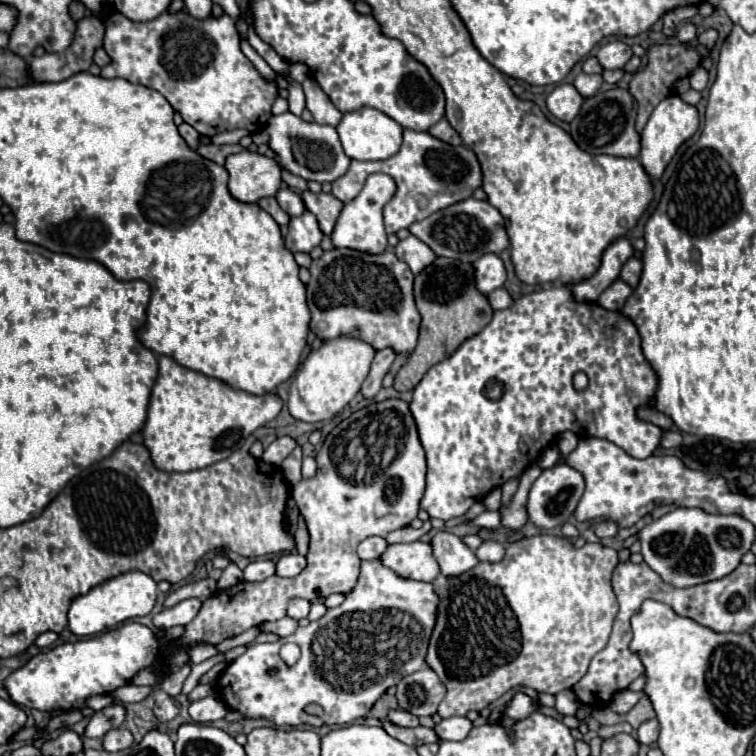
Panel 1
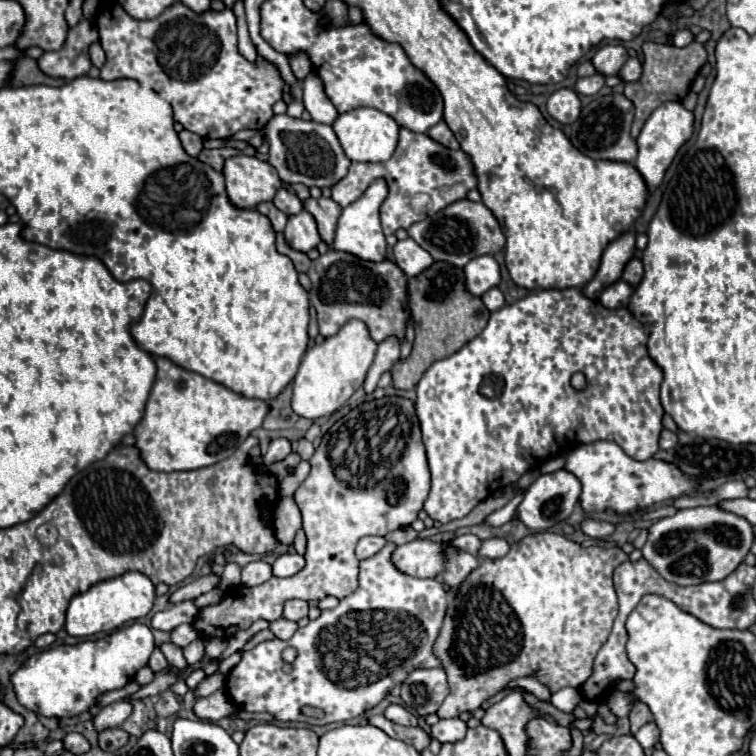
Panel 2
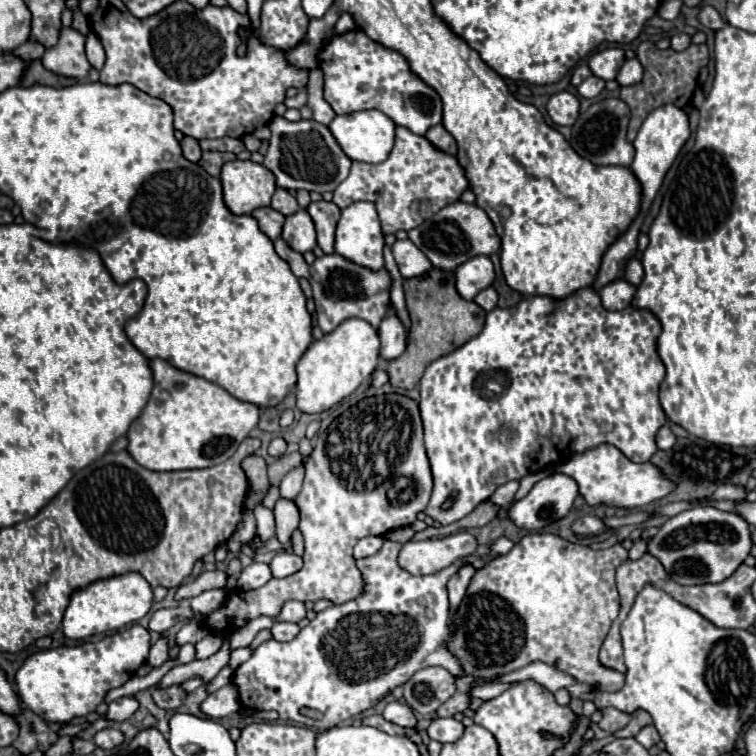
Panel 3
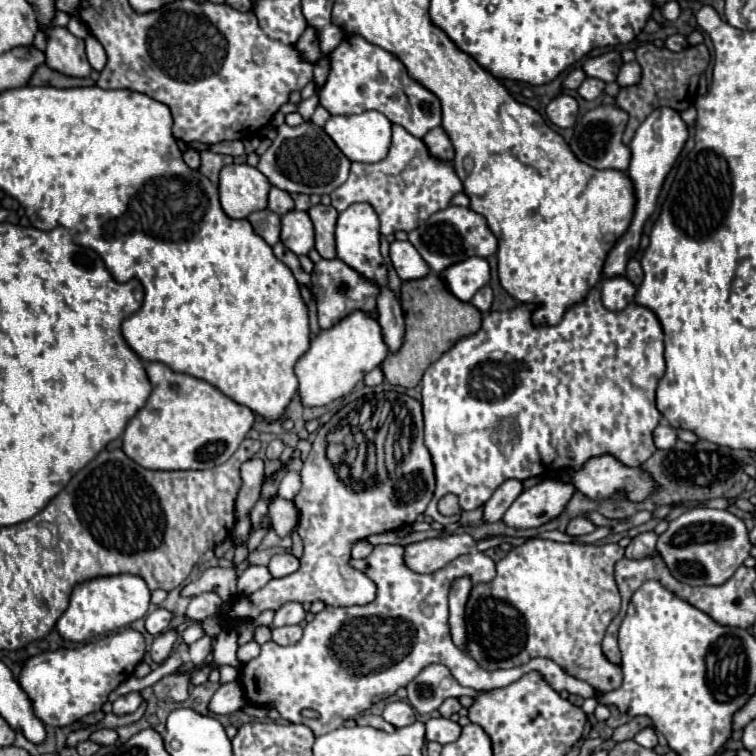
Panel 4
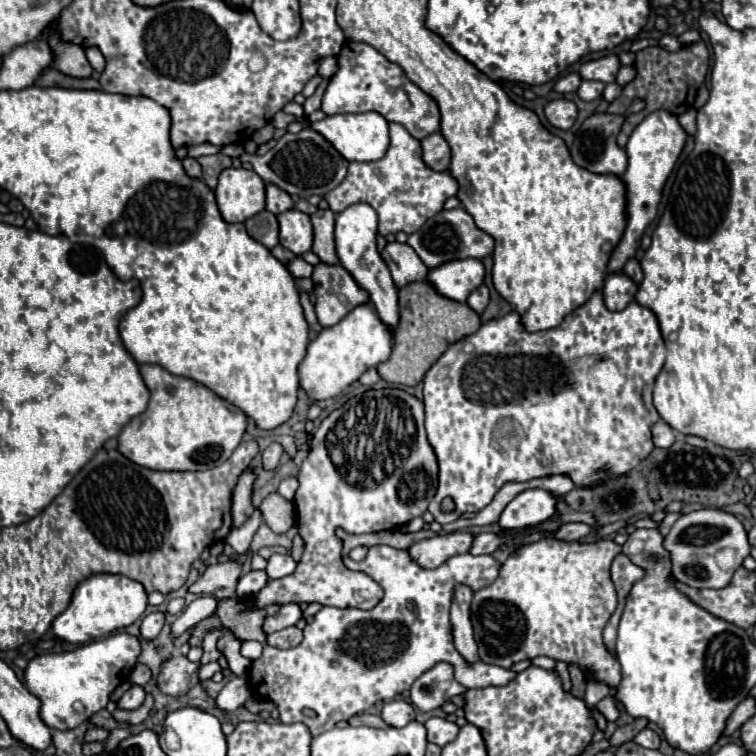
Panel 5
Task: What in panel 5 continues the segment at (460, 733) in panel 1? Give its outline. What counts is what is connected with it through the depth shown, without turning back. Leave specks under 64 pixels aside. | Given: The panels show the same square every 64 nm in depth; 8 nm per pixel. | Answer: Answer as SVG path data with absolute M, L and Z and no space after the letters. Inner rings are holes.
M428 718L424 726L428 730L428 742L438 746L446 746L458 736L458 724L448 722L446 718Z

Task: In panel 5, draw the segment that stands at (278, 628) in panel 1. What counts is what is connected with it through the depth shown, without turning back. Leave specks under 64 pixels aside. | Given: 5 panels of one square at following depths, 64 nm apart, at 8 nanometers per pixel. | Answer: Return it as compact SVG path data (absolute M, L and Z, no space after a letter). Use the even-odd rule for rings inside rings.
M296 626L278 630L278 632L274 632L274 634L268 636L268 644L276 646L276 648L294 648L300 642L302 642L302 630L296 628Z

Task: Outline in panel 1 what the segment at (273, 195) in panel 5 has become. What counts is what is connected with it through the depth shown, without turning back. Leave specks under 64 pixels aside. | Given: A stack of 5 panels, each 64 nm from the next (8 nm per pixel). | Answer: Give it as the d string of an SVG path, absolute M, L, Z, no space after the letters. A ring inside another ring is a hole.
M282 188L282 190L278 190L276 198L278 198L282 210L288 212L290 216L298 216L298 214L302 214L302 212L306 210L306 206L304 206L300 194L296 194L296 192L290 190L290 188Z

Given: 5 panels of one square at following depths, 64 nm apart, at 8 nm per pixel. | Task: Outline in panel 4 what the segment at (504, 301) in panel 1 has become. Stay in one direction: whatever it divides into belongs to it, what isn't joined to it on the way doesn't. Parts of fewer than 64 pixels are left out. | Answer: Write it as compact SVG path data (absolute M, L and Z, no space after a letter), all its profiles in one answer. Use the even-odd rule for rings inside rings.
M484 286L484 288L480 288L476 294L474 294L474 298L470 300L480 312L490 312L490 306L492 306L492 300L494 300L494 296L492 296L492 288L490 286Z

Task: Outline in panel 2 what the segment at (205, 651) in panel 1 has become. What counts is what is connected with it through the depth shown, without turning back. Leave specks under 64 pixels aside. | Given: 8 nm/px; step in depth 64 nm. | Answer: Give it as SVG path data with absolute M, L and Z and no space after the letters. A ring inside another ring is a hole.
M194 640L192 644L188 644L184 648L184 658L188 660L188 664L196 664L200 660L204 660L206 652L204 652L204 640Z

